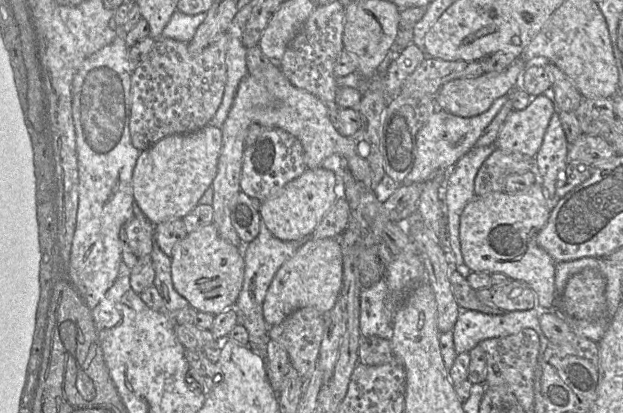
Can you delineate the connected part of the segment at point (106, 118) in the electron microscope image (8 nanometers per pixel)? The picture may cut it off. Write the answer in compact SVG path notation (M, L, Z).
M124 34L89 56L76 70L72 99L79 170L79 206L70 275L92 310L114 284L122 262L120 228L134 217L132 175L141 151L131 141L131 73Z

